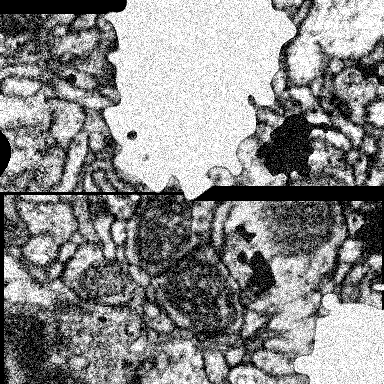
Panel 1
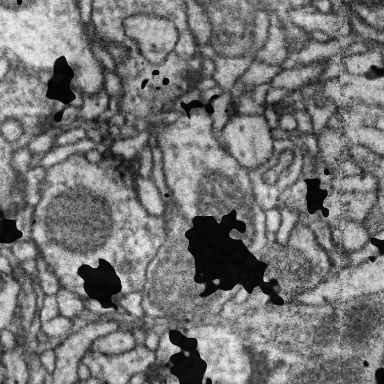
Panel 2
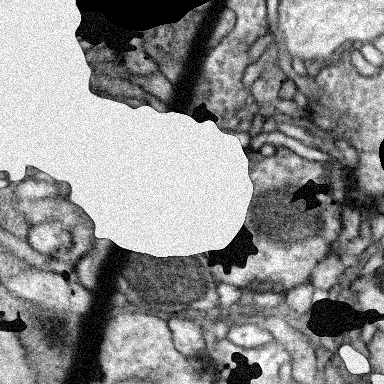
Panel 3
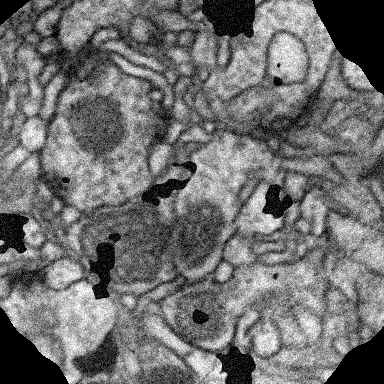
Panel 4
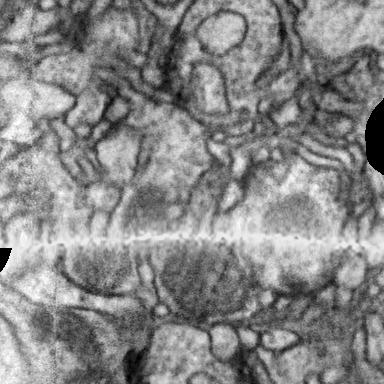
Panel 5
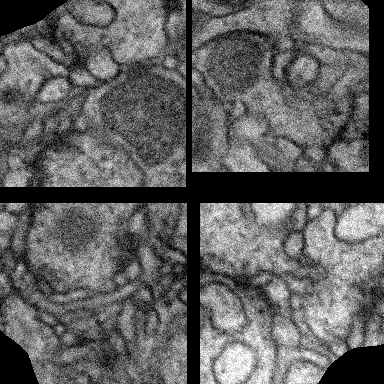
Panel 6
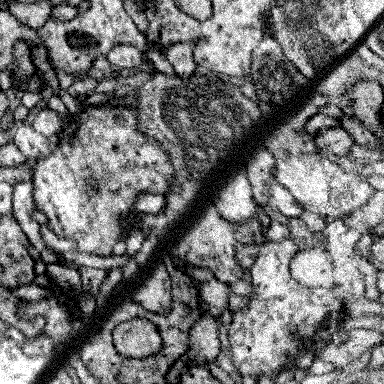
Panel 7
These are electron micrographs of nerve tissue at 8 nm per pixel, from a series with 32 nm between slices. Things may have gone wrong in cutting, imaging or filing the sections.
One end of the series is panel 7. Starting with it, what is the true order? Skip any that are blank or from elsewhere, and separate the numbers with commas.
7, 6, 5, 4, 3, 2, 1

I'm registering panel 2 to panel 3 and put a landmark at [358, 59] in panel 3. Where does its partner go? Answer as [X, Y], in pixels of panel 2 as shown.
[0, 67]

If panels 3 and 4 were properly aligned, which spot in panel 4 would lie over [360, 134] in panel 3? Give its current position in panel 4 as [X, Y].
[110, 15]

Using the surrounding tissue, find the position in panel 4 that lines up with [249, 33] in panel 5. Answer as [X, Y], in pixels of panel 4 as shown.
[268, 37]

